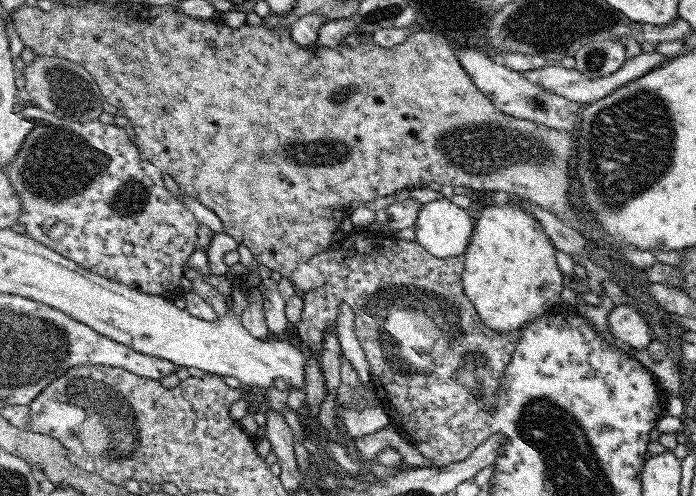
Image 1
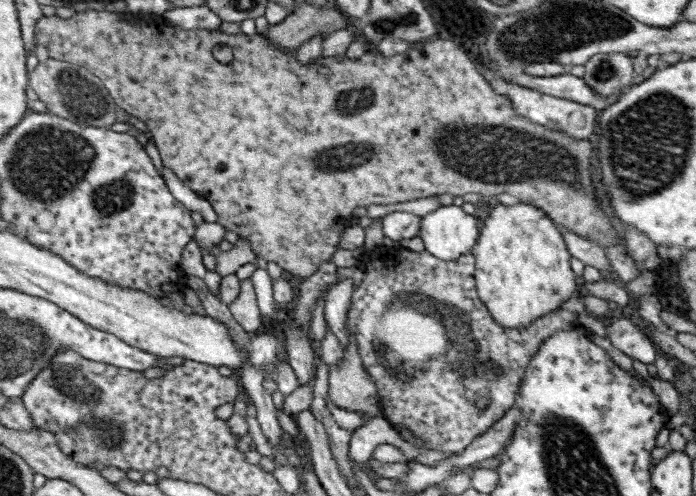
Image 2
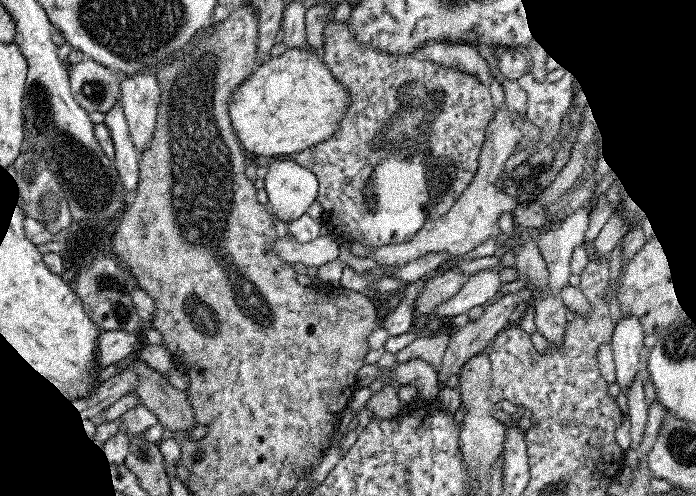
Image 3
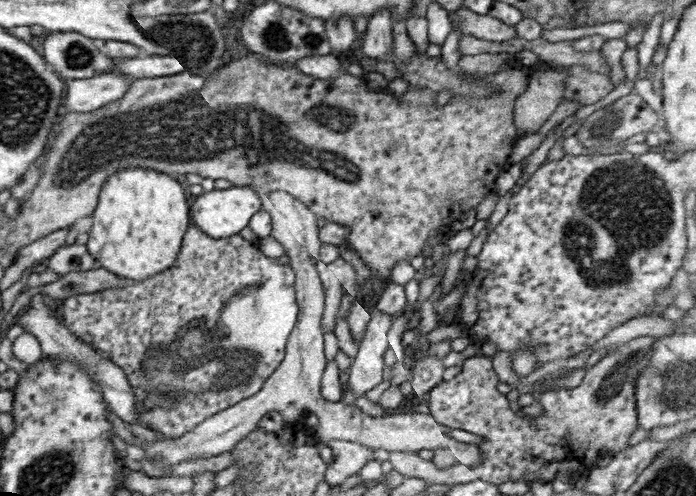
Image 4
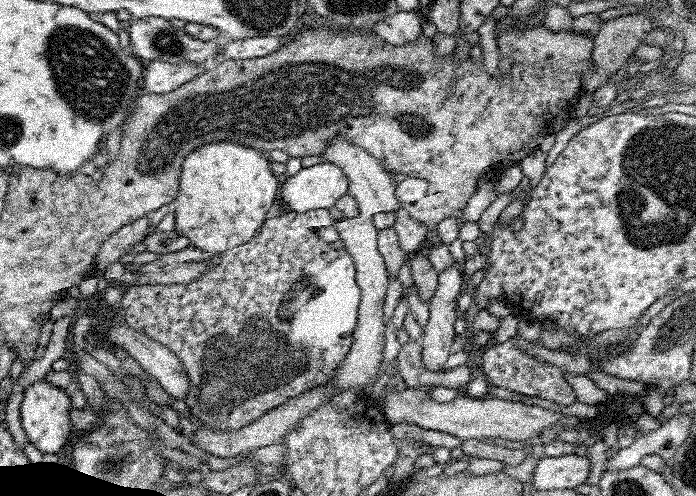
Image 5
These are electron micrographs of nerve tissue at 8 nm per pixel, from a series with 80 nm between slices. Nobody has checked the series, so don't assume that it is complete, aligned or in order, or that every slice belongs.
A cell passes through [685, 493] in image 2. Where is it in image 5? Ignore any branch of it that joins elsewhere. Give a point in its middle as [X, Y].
[46, 409]

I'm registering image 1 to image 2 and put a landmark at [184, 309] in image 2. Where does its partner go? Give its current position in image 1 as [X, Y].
[195, 316]

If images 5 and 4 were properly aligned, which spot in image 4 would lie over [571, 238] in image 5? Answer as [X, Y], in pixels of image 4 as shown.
[522, 277]

